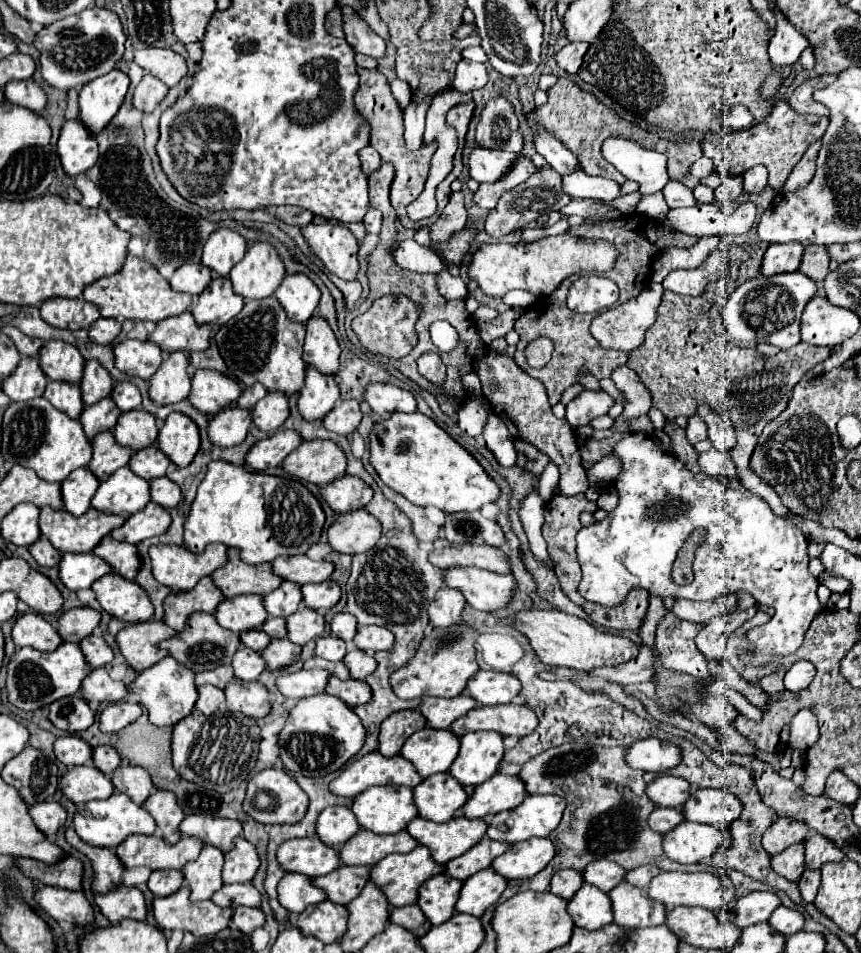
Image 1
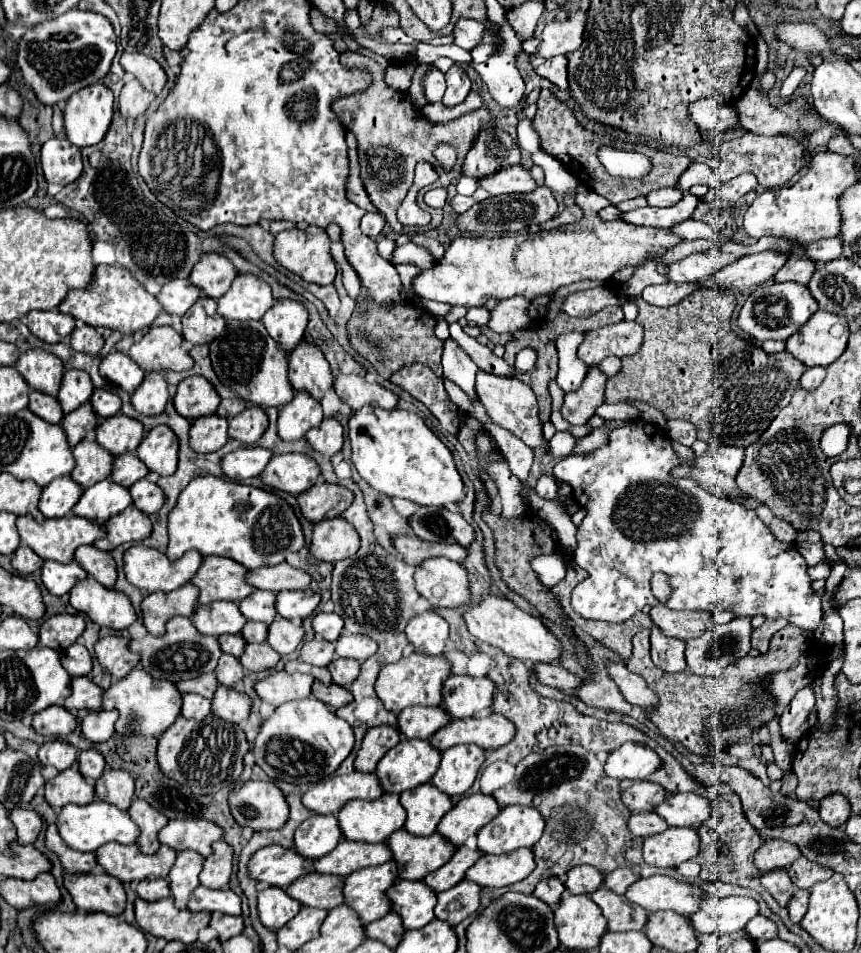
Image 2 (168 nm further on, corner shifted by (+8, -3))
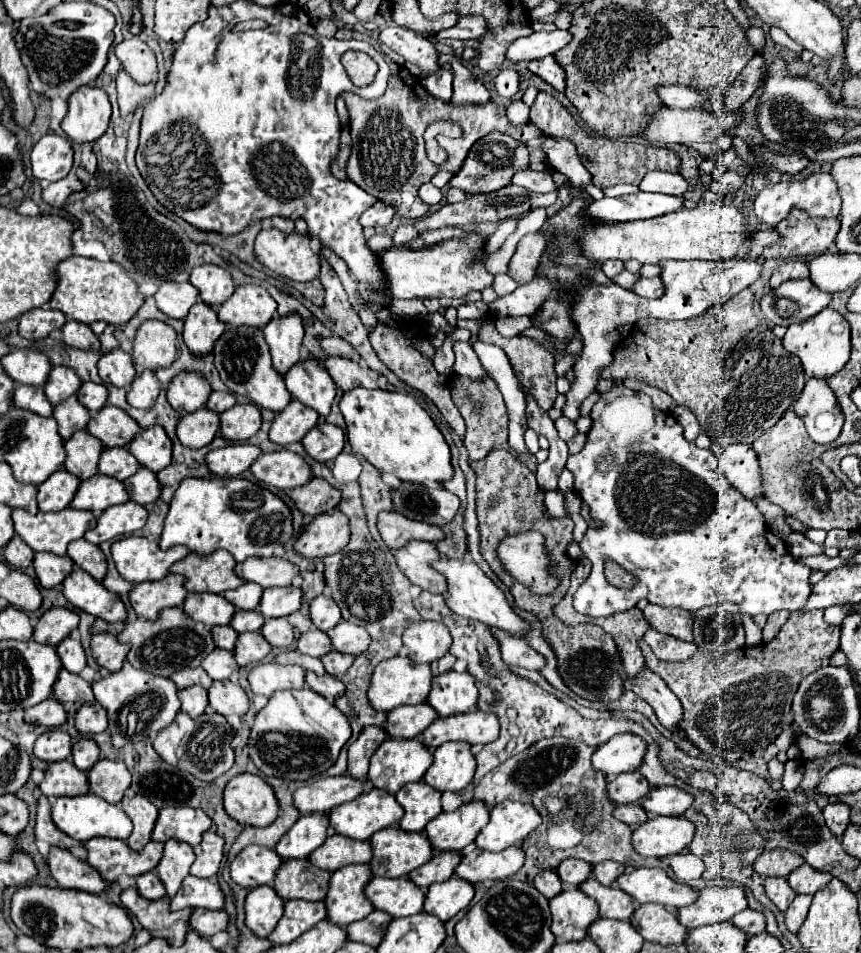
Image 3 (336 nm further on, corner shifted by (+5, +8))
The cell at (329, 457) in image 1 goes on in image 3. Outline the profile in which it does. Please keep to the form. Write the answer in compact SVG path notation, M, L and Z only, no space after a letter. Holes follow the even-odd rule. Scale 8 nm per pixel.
M289 450L261 454L251 464L251 472L265 486L275 486L283 492L291 492L311 480L311 470L305 460Z

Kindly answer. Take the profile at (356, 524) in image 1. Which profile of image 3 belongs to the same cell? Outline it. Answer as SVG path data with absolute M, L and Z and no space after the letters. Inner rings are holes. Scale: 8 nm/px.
M339 510L315 516L295 540L293 550L303 558L325 558L341 552L349 542L349 522Z

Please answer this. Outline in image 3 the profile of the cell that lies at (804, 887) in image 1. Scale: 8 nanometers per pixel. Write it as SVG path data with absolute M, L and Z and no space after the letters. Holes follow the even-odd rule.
M799 894L795 896L793 904L789 906L789 910L785 912L785 926L789 932L797 934L807 912L809 912L809 906L811 906L811 896L809 894Z

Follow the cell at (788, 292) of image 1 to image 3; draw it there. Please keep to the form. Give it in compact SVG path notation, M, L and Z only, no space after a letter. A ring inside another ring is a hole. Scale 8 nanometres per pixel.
M789 280L761 300L761 312L771 326L791 326L819 314L829 302L831 294L817 290L811 280Z

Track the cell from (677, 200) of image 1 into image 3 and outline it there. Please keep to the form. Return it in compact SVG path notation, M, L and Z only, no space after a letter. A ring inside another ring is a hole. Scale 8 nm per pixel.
M649 172L639 184L639 190L643 192L659 192L659 194L671 194L671 196L683 196L687 190L685 178L681 174L671 172Z

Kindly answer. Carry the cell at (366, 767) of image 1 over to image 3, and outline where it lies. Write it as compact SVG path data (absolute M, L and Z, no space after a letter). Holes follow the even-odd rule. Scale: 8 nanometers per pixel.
M347 774L321 778L311 784L305 784L293 794L293 804L299 814L313 814L313 812L331 812L335 806L343 802L351 802L363 792L363 780L355 780Z

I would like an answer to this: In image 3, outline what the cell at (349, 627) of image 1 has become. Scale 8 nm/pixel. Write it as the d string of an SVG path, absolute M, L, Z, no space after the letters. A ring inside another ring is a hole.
M321 594L309 602L309 618L313 620L313 624L319 630L327 632L341 620L341 612L339 612L339 606L335 604L333 598Z

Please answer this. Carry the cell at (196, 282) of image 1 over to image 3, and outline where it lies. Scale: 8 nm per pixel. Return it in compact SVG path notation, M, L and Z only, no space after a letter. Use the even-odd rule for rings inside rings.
M165 282L157 292L155 292L155 302L157 308L167 316L175 320L183 320L193 304L199 302L197 290L189 282Z

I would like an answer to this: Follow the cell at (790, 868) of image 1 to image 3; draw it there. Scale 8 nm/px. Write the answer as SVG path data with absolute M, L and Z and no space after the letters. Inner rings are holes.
M765 878L765 894L781 912L785 912L795 898L785 878Z

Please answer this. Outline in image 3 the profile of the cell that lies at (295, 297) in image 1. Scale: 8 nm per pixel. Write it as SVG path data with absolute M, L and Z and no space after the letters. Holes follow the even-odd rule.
M297 314L275 316L263 328L265 340L269 344L273 368L285 376L301 360L301 340L303 340L303 320Z

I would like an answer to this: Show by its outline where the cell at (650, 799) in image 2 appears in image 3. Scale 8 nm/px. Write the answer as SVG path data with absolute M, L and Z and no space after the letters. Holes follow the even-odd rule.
M629 772L629 774L619 774L607 780L605 794L613 804L631 804L639 802L649 792L647 780L639 772Z

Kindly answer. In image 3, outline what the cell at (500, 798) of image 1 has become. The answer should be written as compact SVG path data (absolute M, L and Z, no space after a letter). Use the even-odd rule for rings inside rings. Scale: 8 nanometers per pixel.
M467 802L453 812L441 812L427 826L427 838L433 850L459 852L471 844L489 822L489 808L481 802Z

